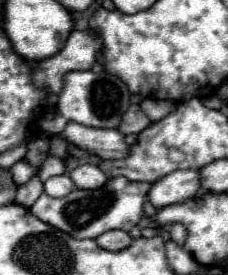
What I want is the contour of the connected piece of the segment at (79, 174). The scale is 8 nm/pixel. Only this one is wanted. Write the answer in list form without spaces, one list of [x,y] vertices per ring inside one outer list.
[[[81,165],[69,173],[71,181],[75,183],[77,189],[101,189],[107,183],[107,177],[97,165]]]

